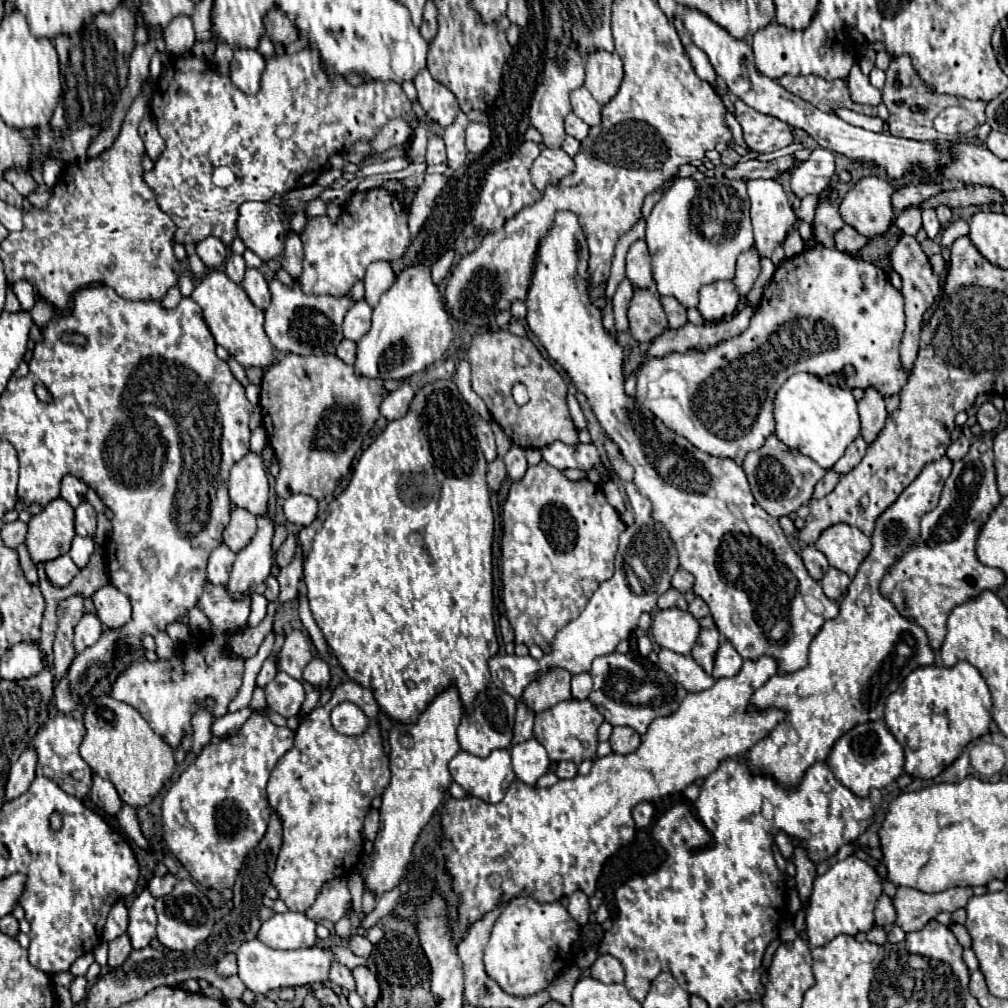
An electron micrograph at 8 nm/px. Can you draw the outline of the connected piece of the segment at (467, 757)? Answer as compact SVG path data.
M461 750L449 762L449 772L469 796L477 796L489 804L499 804L515 780L509 750L491 752L487 758Z

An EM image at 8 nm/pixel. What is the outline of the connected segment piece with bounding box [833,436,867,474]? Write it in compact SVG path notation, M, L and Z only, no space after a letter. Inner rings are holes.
M857 436L857 438L849 444L849 448L845 450L845 456L833 466L833 470L837 470L839 474L847 474L849 470L853 470L853 468L861 462L861 458L865 456L865 450L867 450L865 438L863 438L863 436Z

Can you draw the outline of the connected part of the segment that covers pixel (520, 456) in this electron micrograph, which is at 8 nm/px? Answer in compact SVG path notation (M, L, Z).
M511 446L511 450L505 454L503 458L505 468L507 468L507 476L511 482L519 482L525 476L527 470L527 460L525 460L525 450L519 446Z

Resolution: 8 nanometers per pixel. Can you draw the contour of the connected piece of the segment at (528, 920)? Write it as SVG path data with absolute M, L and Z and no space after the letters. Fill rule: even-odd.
M521 894L505 906L493 926L483 956L485 970L507 994L527 998L543 990L549 980L566 968L563 967L565 958L568 958L575 940L579 940L579 924L569 918L561 902L539 904Z

